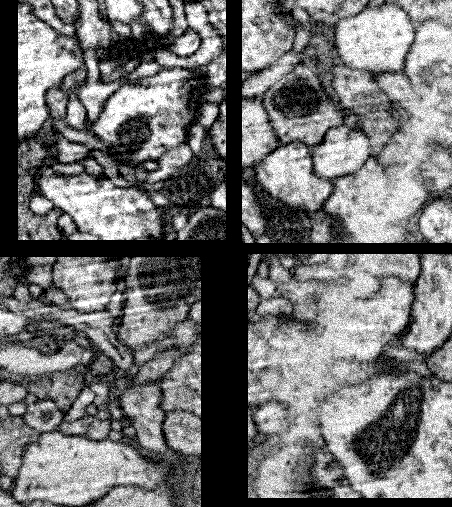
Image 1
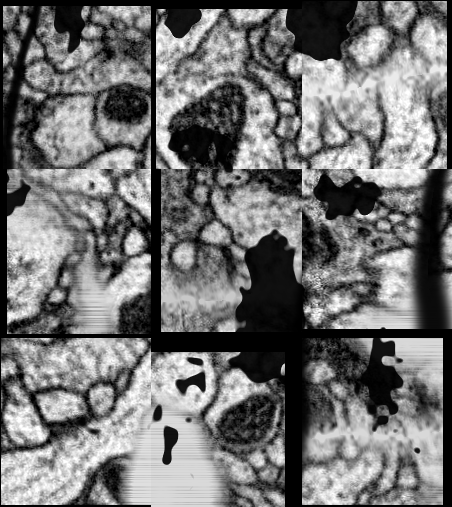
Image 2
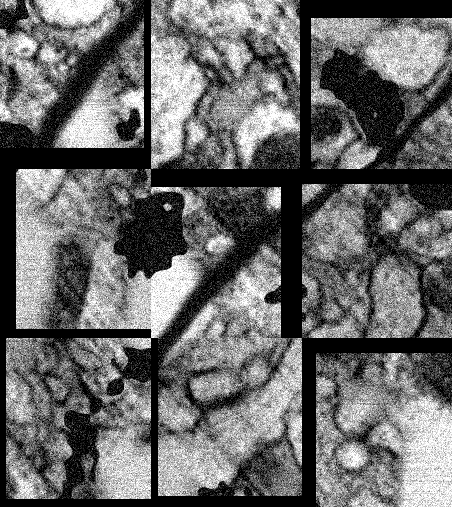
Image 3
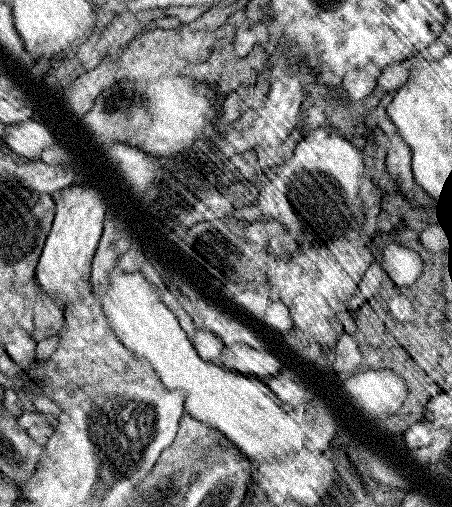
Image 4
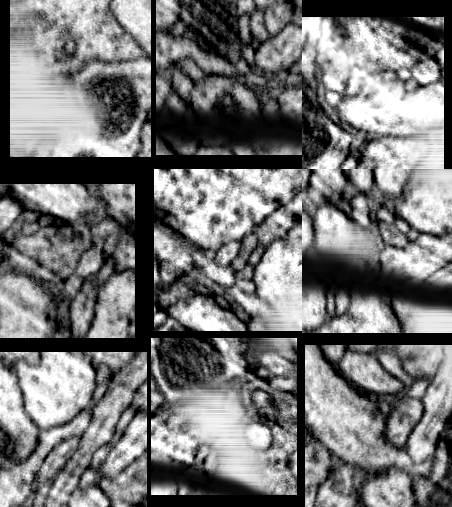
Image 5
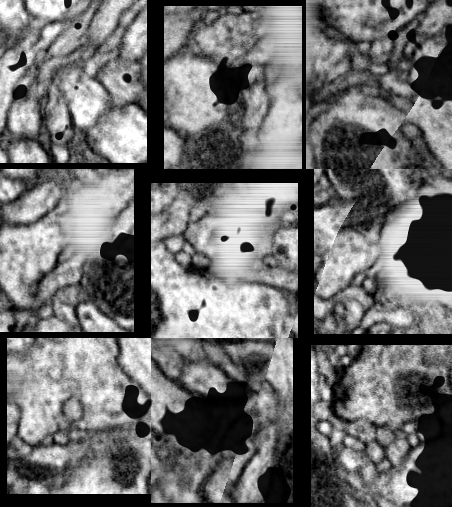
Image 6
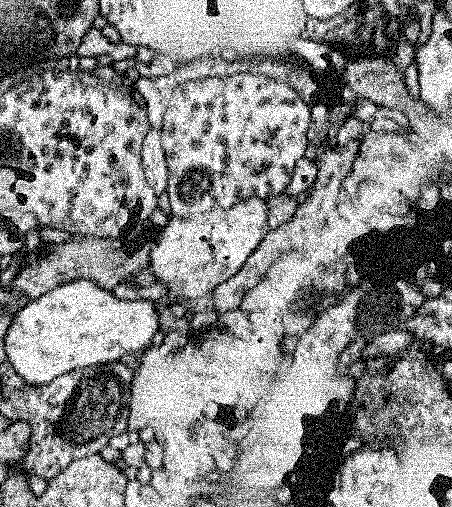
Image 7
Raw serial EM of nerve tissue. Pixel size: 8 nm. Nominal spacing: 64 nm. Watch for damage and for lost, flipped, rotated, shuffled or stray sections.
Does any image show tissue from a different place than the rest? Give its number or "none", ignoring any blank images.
7

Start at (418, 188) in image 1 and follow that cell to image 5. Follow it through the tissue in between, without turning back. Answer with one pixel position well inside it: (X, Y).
(331, 229)

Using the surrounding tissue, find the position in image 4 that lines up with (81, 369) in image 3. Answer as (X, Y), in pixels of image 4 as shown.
(221, 24)

